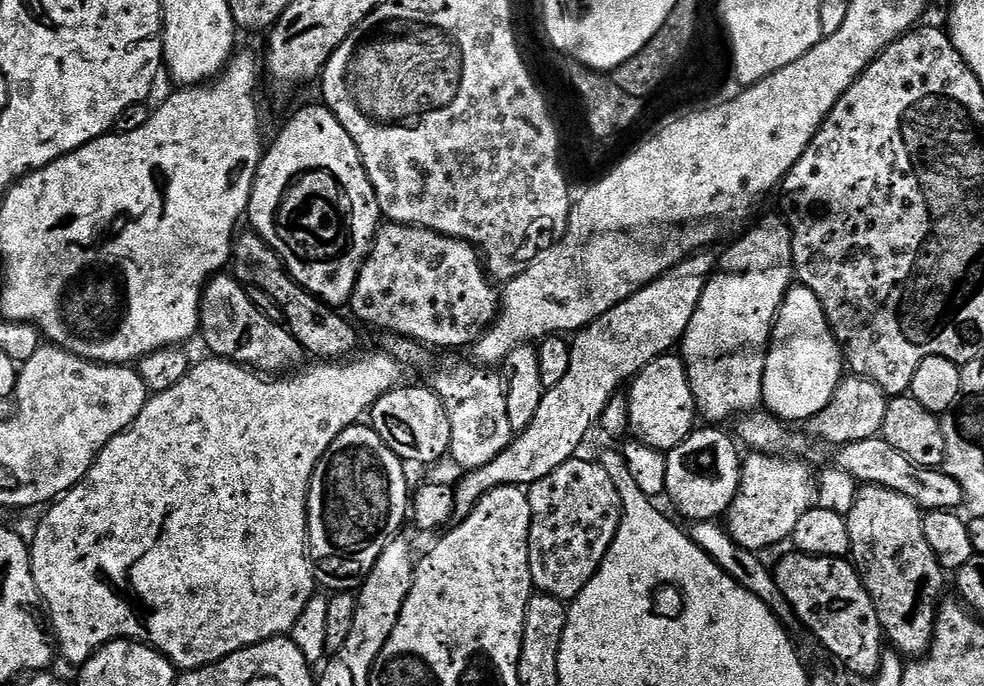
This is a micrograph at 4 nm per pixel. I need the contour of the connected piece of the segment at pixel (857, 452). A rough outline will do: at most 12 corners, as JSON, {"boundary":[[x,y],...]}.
{"boundary":[[880,436],[843,445],[835,467],[906,494],[924,512],[965,507],[938,468],[914,466]]}

